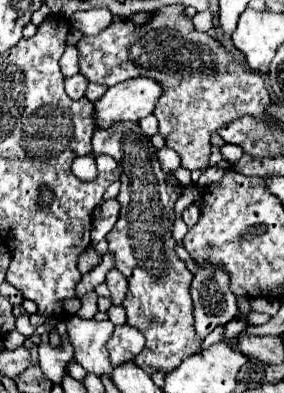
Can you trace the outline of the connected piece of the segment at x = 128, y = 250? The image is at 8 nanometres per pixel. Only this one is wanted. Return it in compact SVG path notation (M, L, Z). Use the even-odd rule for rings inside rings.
M120 122L108 130L96 130L92 148L98 154L108 154L120 168L120 216L114 230L108 234L108 252L114 256L114 266L126 276L128 292L122 302L126 308L126 324L138 328L146 336L144 350L134 362L146 372L174 370L184 358L200 352L202 340L194 330L190 282L192 272L174 252L172 224L174 204L180 194L180 182L160 168L156 148L140 130L138 122Z

